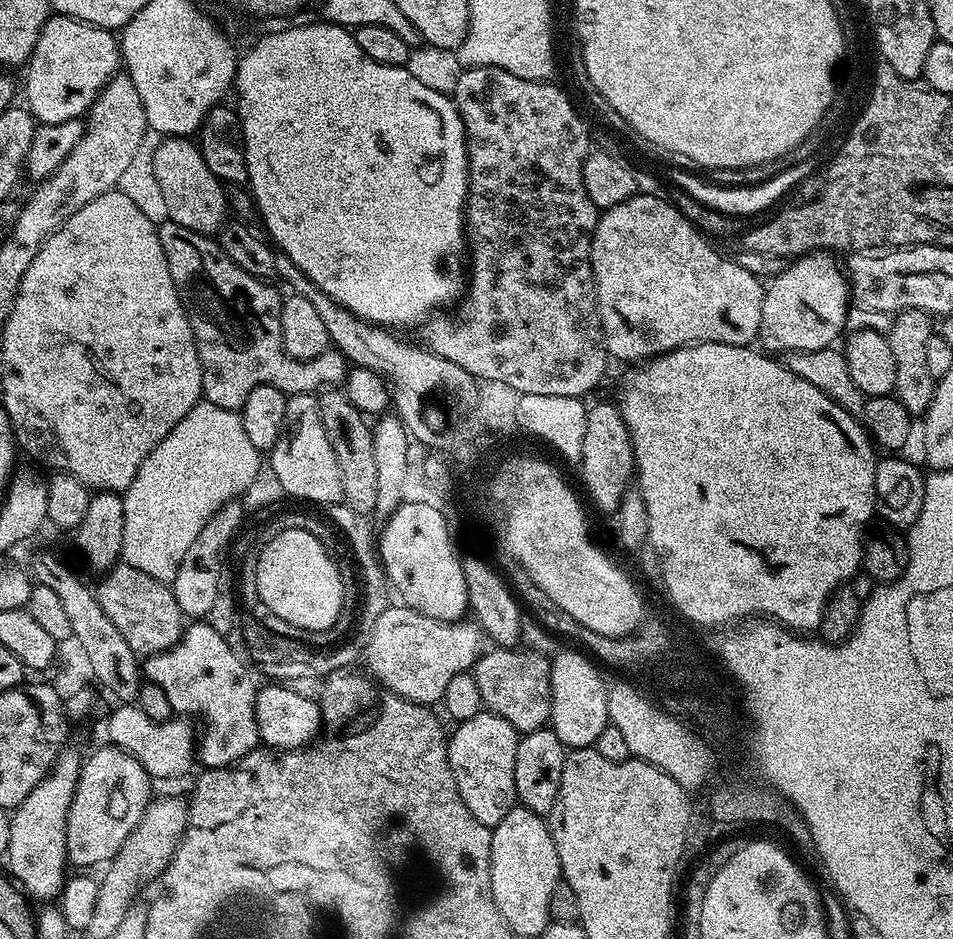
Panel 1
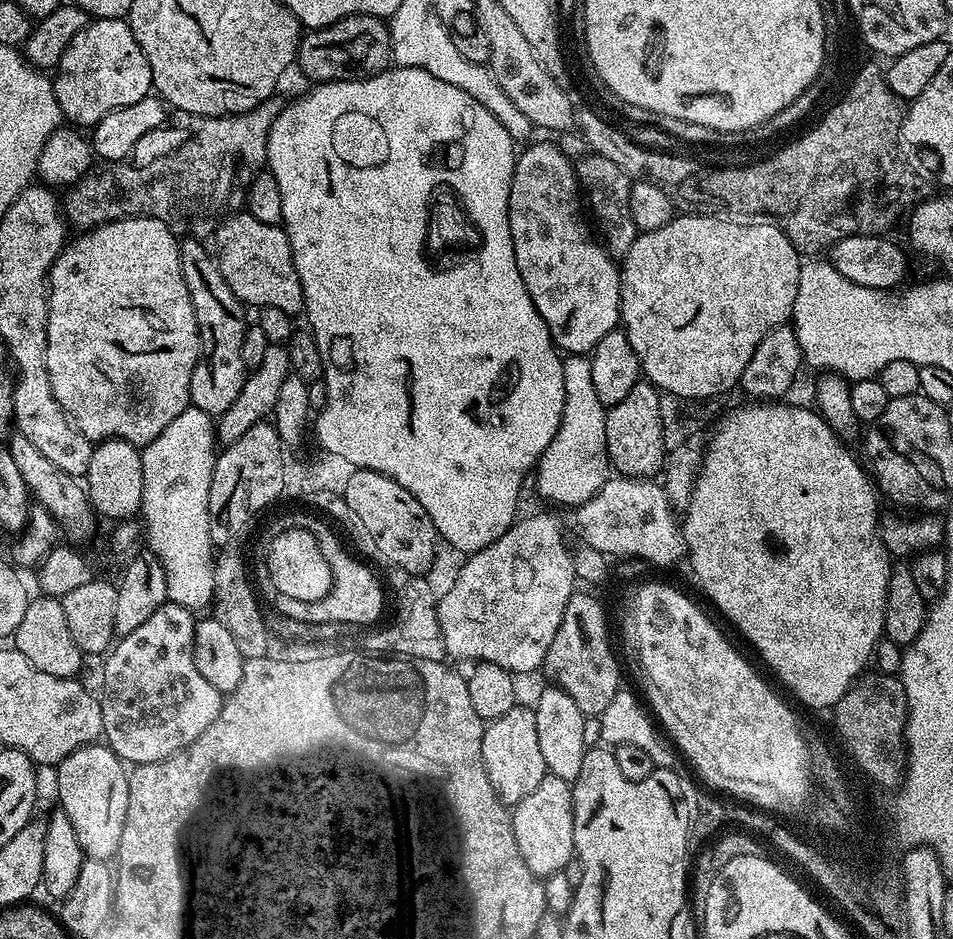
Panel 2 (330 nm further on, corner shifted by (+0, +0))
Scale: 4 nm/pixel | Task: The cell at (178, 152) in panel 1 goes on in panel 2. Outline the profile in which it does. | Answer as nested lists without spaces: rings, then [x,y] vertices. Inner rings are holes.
[[[241,210],[221,220],[220,227],[214,233],[215,240],[217,249],[215,248],[214,259],[220,266],[222,278],[226,278],[226,286],[230,286],[230,290],[234,290],[234,294],[241,304],[245,306],[253,304],[253,309],[256,310],[278,306],[278,310],[282,310],[293,318],[299,317],[298,314],[301,315],[304,312],[302,282],[298,278],[298,270],[294,270],[290,242],[280,224],[258,222],[258,218],[251,216],[247,210]]]

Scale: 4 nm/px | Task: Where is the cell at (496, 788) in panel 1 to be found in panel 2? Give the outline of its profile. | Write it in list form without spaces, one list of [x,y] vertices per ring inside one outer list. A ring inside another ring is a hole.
[[[517,706],[506,710],[502,718],[487,721],[482,738],[482,762],[486,766],[486,778],[494,786],[494,794],[505,806],[515,806],[526,798],[526,794],[538,787],[538,782],[548,772],[542,758],[542,749],[538,747],[538,722],[535,707]]]

